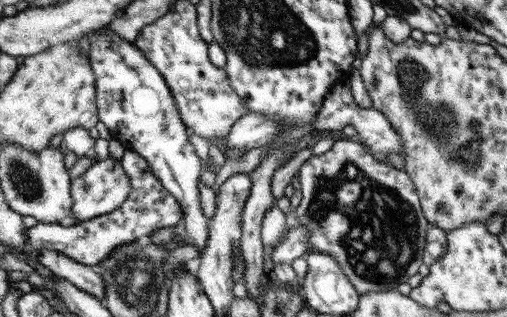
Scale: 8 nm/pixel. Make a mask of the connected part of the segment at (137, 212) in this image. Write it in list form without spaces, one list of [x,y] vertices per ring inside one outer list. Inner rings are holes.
[[[125,149],[121,160],[125,171],[131,176],[133,186],[128,200],[111,213],[74,226],[41,222],[37,227],[27,229],[29,242],[33,243],[36,251],[61,252],[81,264],[97,268],[98,264],[105,261],[115,249],[133,241],[145,242],[154,231],[163,228],[171,229],[177,223],[185,221],[183,206],[170,191],[167,191],[163,182],[155,175],[148,161],[140,153]]]

